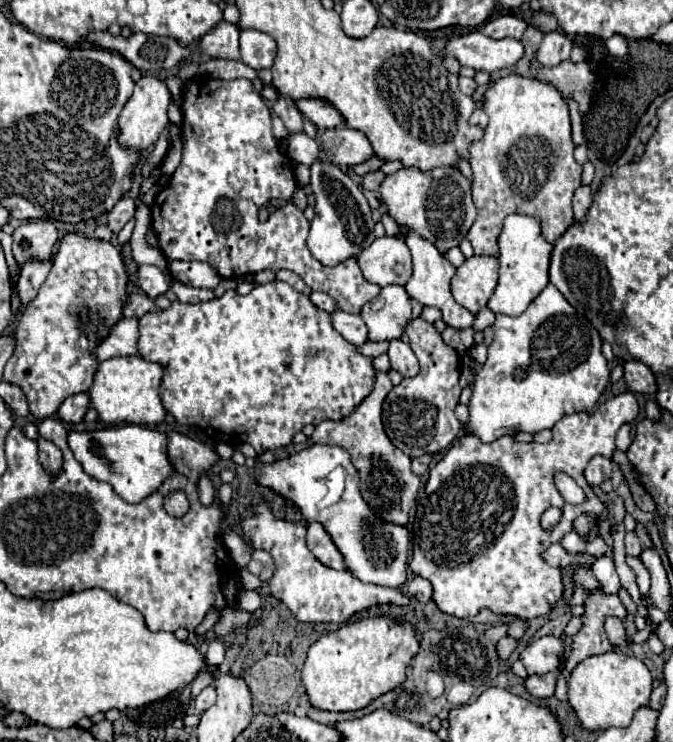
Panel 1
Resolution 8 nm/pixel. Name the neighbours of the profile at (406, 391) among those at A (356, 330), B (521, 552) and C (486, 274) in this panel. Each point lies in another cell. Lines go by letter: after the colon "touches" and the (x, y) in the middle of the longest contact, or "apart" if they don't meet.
A: apart
B: touches (447, 447)
C: apart

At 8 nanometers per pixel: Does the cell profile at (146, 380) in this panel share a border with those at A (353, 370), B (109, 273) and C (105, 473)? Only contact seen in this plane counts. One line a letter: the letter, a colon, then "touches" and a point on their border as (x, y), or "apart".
A: touches (161, 379)
B: touches (93, 377)
C: touches (131, 424)

